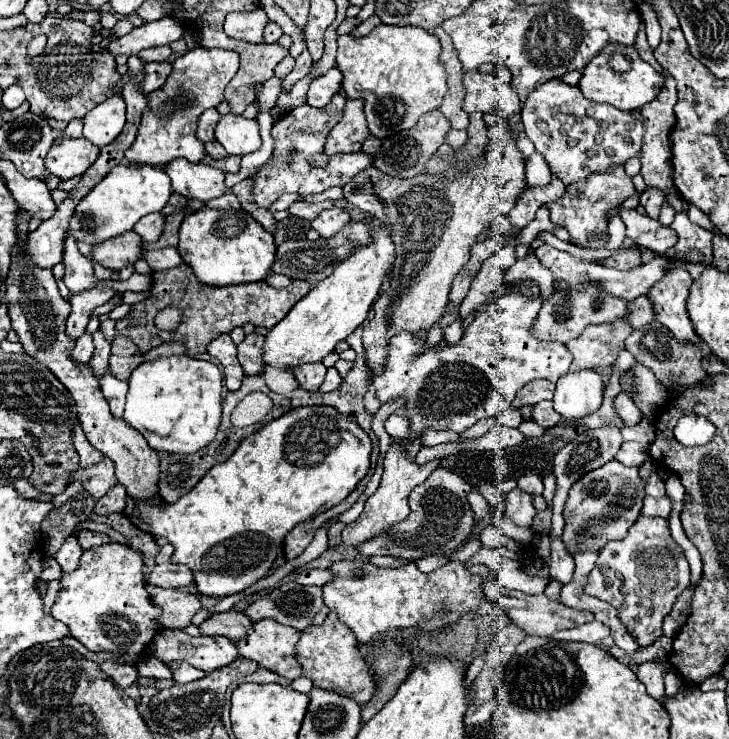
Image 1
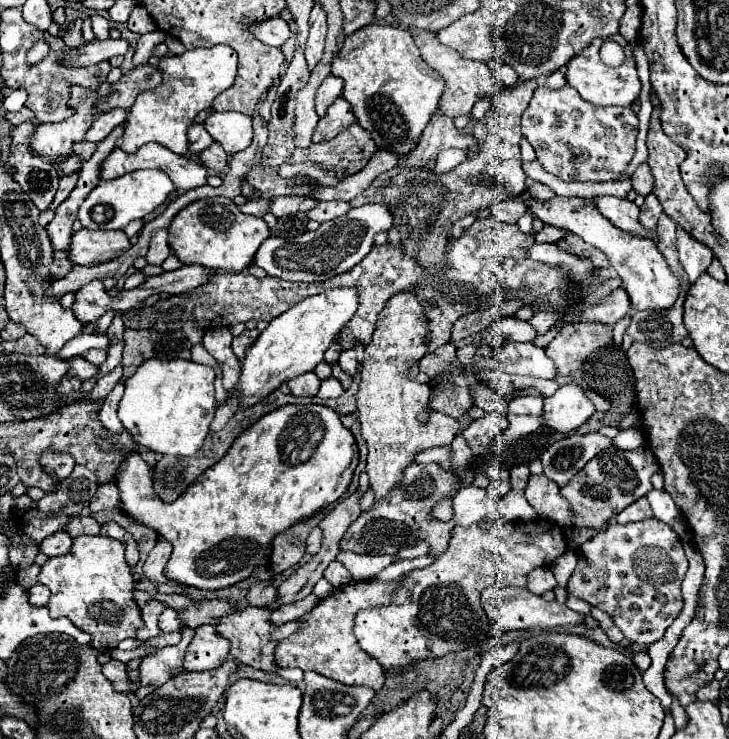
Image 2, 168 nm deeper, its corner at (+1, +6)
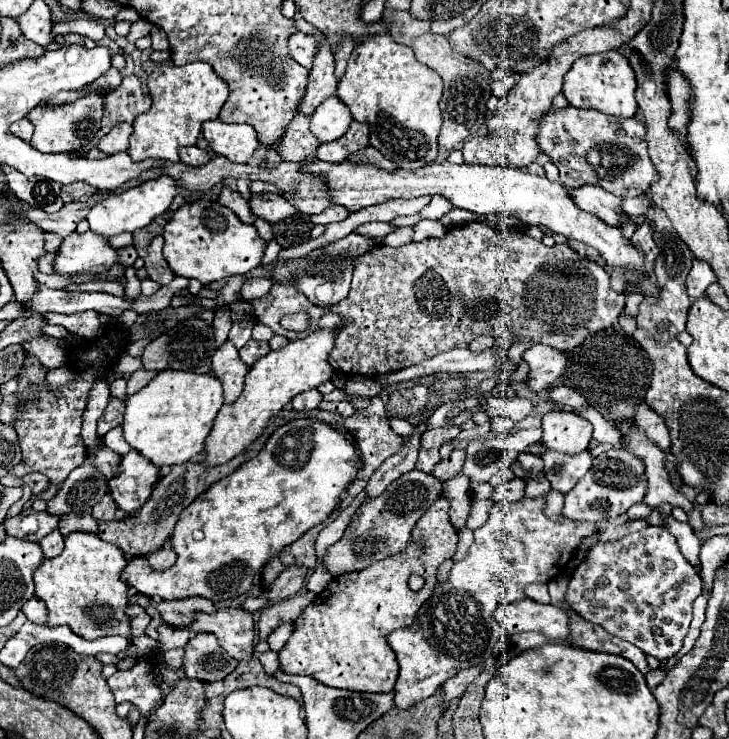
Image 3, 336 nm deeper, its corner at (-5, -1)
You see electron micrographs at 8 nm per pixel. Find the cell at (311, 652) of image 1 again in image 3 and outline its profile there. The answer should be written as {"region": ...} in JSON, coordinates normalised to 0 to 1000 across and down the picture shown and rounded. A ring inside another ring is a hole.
{"region":[[[602,671],[591,687],[575,701],[564,720],[561,739],[547,747],[545,752],[534,752],[528,758],[520,758],[517,763],[509,763],[501,771],[492,774],[473,774],[451,788],[451,793],[432,806],[432,812],[413,828],[413,834],[405,839],[405,853],[391,871],[391,877],[383,882],[385,904],[394,912],[416,912],[429,915],[435,923],[454,928],[454,931],[471,931],[471,934],[487,934],[487,936],[536,936],[545,920],[547,899],[542,893],[539,880],[528,869],[531,855],[539,855],[545,850],[561,850],[578,823],[578,817],[594,804],[597,796],[597,777],[605,760],[616,758],[624,750],[627,739],[627,720],[616,706],[616,677],[610,671]],[[564,777],[575,777],[583,782],[583,793],[575,801],[564,801],[558,793],[558,785]]]}

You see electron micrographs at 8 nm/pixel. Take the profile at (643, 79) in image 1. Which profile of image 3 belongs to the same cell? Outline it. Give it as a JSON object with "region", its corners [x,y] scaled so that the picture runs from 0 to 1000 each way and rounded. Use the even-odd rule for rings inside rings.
{"region":[[[824,70],[794,78],[783,95],[775,100],[772,108],[772,130],[778,138],[797,149],[822,149],[827,154],[838,154],[846,160],[868,160],[874,152],[871,138],[871,119],[874,108],[868,103],[868,92],[863,81],[857,81],[849,70]]]}

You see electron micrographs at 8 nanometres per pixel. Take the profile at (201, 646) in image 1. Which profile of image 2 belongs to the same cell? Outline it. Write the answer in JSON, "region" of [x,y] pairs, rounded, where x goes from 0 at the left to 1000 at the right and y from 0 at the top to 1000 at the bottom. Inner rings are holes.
{"region":[[[276,846],[267,851],[267,862],[262,865],[251,903],[257,908],[281,908],[300,903],[314,886],[317,870],[298,857],[292,846]]]}

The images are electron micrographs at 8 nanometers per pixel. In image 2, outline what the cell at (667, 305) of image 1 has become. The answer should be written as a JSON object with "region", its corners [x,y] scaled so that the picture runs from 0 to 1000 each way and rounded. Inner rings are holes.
{"region":[[[726,267],[723,277],[745,302],[778,310],[778,313],[794,318],[802,329],[827,340],[835,348],[838,359],[844,361],[846,372],[852,375],[855,388],[860,391],[860,396],[866,402],[868,418],[874,418],[874,421],[920,418],[920,413],[926,413],[926,407],[931,405],[934,378],[920,367],[920,361],[915,359],[912,348],[904,342],[901,329],[896,323],[868,321],[866,315],[846,310],[844,304],[838,304],[838,299],[833,299],[819,286],[819,280],[811,272],[805,272],[800,267],[759,267],[748,275],[737,275]]]}

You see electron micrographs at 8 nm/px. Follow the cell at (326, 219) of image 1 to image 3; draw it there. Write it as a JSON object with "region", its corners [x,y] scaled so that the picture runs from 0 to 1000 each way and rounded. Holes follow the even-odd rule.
{"region":[[[454,276],[451,281],[446,281],[440,290],[432,290],[432,292],[427,292],[427,300],[429,303],[451,303],[451,300],[468,300],[468,298],[473,298],[479,292],[479,284],[476,281],[468,281],[468,279],[462,279],[462,276]]]}

